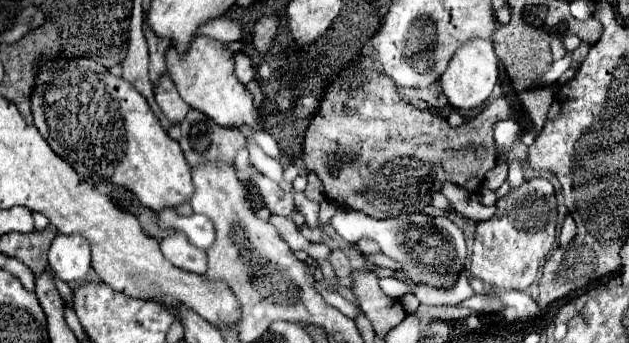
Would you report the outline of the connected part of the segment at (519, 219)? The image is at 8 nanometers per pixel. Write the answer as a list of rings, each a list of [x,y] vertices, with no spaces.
[[[537,177],[519,187],[511,187],[507,195],[497,201],[497,213],[475,225],[475,241],[469,271],[497,289],[527,289],[539,273],[541,261],[555,243],[557,199],[549,179]]]

